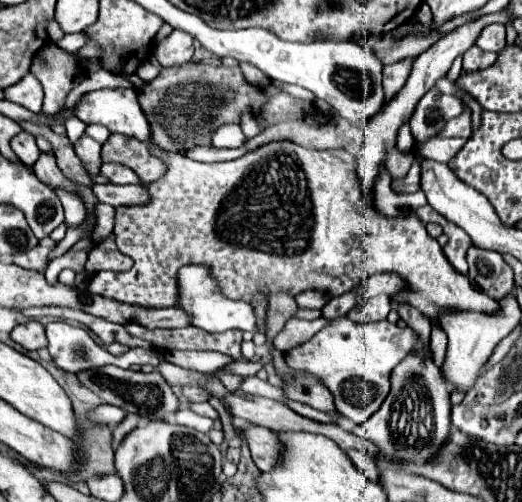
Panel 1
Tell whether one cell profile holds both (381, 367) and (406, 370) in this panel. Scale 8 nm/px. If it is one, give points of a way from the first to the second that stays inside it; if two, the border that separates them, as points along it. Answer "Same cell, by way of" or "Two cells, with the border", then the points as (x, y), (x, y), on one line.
Two cells, with the border (387, 396), (390, 391), (389, 377), (394, 366), (397, 366), (398, 362), (401, 362), (402, 358), (405, 358), (409, 353), (416, 352), (420, 348)

